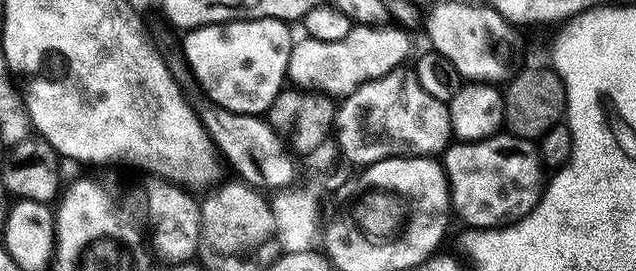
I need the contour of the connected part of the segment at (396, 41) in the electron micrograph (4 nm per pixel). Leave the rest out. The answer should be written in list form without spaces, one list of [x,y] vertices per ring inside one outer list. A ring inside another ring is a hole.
[[[352,26],[349,34],[345,34],[345,38],[341,38],[341,42],[321,42],[310,38],[296,39],[291,45],[287,80],[296,87],[324,92],[332,98],[348,96],[353,94],[353,90],[357,90],[365,81],[376,80],[389,74],[394,68],[406,65],[412,59],[411,36],[412,33],[408,29],[398,26]]]

